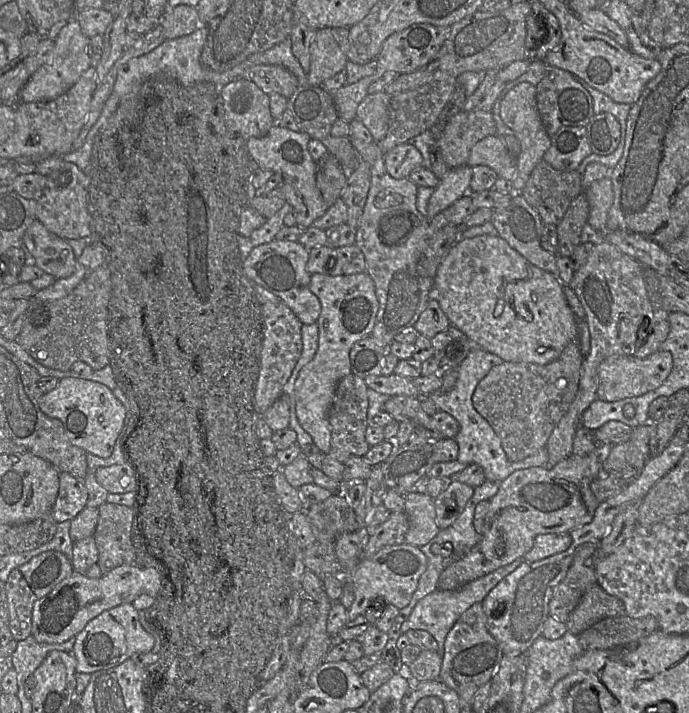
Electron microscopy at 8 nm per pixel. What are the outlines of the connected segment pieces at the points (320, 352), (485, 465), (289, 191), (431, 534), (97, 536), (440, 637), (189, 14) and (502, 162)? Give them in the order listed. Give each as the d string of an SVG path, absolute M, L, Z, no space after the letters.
M366 272L333 276L313 274L310 290L321 302L321 313L317 321L319 345L314 358L300 371L295 383L296 415L302 428L312 437L313 443L328 454L331 447L331 429L328 420L337 385L352 373L350 351L362 338L371 335L374 328L379 302L375 285Z
M474 346L457 368L458 379L453 389L446 394L436 391L429 395L438 410L452 415L460 425L459 432L455 437L455 441L459 446L457 460L465 465L477 464L481 466L486 480L496 482L503 481L516 470L534 466L545 467L548 462L548 452L546 448L518 462L508 460L499 436L487 420L484 419L473 406L472 396L478 383L489 373L492 367L500 365L503 362L504 361L497 355Z
M277 123L267 135L246 139L248 153L259 168L279 176L278 188L284 193L286 202L295 210L296 225L301 229L310 227L329 207L316 184L317 162L313 160L308 149L310 139L306 133L292 131Z
M428 493L406 494L403 511L409 520L406 544L423 547L439 533L434 499Z
M110 502L98 508L99 518L93 537L98 548L97 564L102 574L121 565L135 564L133 525L136 509Z
M523 557L510 564L502 566L495 571L478 578L454 591L436 590L422 600L418 601L408 619L402 624L401 633L406 634L410 630L423 630L434 637L438 643L437 652L442 658L444 643L450 630L461 615L473 604L482 602L489 592L507 575L516 570L524 562Z
M188 5L168 9L160 24L164 27L165 39L188 35L201 26L197 9Z
M490 135L478 141L470 151L466 165L474 167L485 165L492 168L499 177L512 181L517 175L517 157L513 156L502 137Z

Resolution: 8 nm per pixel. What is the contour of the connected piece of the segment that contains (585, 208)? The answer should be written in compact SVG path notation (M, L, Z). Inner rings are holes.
M582 191L570 204L563 219L557 225L558 248L556 255L571 257L581 243L581 233L589 218L589 202Z

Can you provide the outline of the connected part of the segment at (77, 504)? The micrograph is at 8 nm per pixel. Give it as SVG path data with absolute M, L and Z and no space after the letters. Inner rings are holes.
M67 472L59 473L59 490L52 508L58 522L71 521L87 507L88 491L84 479Z

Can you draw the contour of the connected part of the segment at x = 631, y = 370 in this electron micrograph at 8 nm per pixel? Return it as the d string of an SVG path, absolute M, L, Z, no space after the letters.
M658 350L646 358L633 355L614 355L605 359L598 369L597 397L602 401L617 401L640 396L659 387L670 375L673 367L671 352Z

